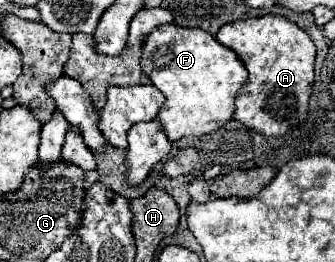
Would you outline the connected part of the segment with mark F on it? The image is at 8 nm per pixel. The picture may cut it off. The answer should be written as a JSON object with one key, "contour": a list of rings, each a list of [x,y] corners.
{"contour":[[[176,24],[158,26],[148,34],[140,66],[166,98],[158,120],[170,142],[184,136],[210,134],[226,124],[234,114],[234,98],[248,78],[236,52],[218,44],[212,34],[202,28],[182,28]]]}

